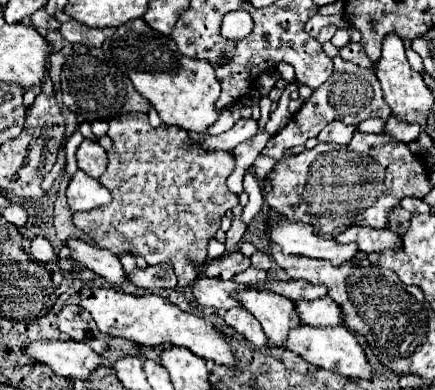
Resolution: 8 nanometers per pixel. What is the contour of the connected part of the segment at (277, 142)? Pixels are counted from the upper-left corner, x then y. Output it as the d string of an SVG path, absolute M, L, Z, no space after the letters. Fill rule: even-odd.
M335 56L333 62L335 62L333 76L325 84L321 84L319 88L313 90L311 98L301 106L301 110L297 114L293 114L291 122L279 134L269 138L267 146L263 148L265 156L271 156L271 158L279 160L285 154L285 150L305 144L309 138L317 136L333 120L341 120L343 124L357 126L359 122L363 122L367 118L387 120L391 116L391 108L387 108L387 104L383 100L379 80L377 80L373 70L359 68L357 64L351 64L351 62L343 60L341 56Z

